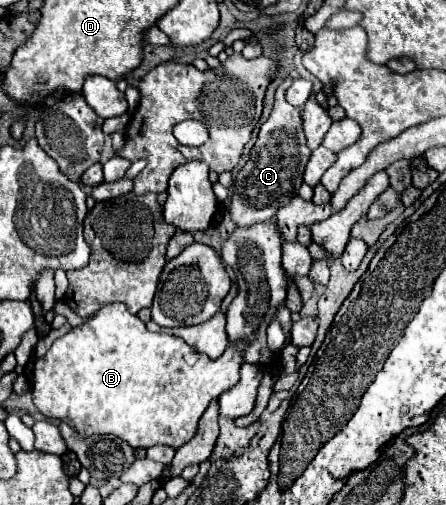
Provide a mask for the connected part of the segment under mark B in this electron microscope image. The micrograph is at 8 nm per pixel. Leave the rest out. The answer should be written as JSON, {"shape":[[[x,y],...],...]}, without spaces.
{"shape":[[[106,304],[90,322],[58,338],[42,358],[34,360],[32,398],[46,418],[66,422],[80,436],[112,434],[128,442],[132,448],[164,444],[178,450],[196,434],[198,420],[208,404],[238,382],[238,372],[244,362],[244,342],[240,340],[240,344],[226,348],[226,352],[216,360],[200,356],[194,366],[186,364],[184,354],[186,342],[178,336],[154,334],[138,316],[130,314],[124,304]]]}

